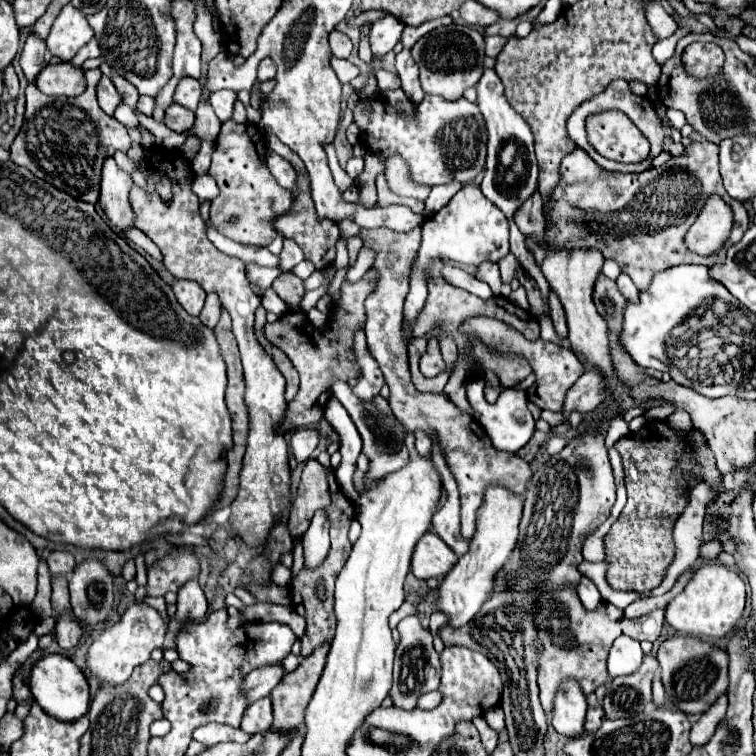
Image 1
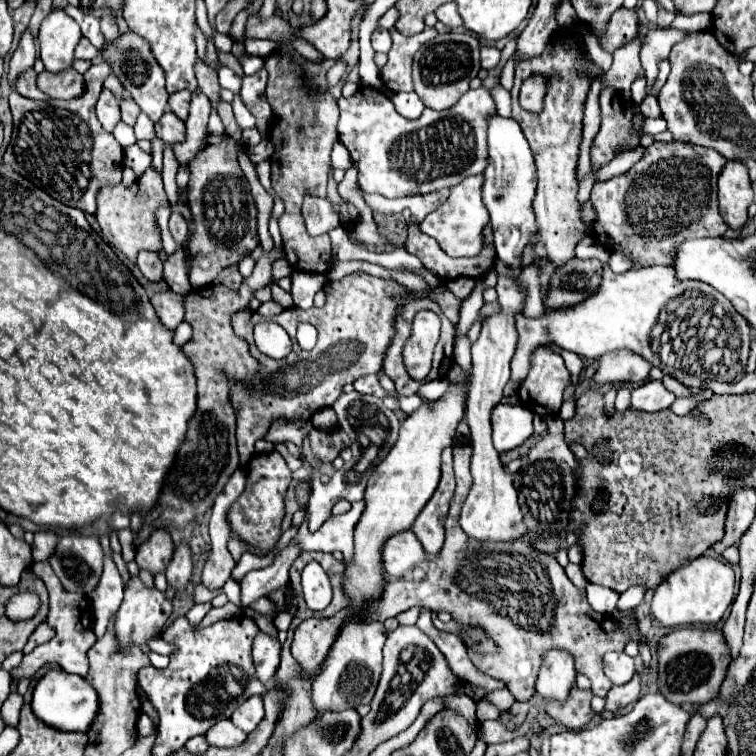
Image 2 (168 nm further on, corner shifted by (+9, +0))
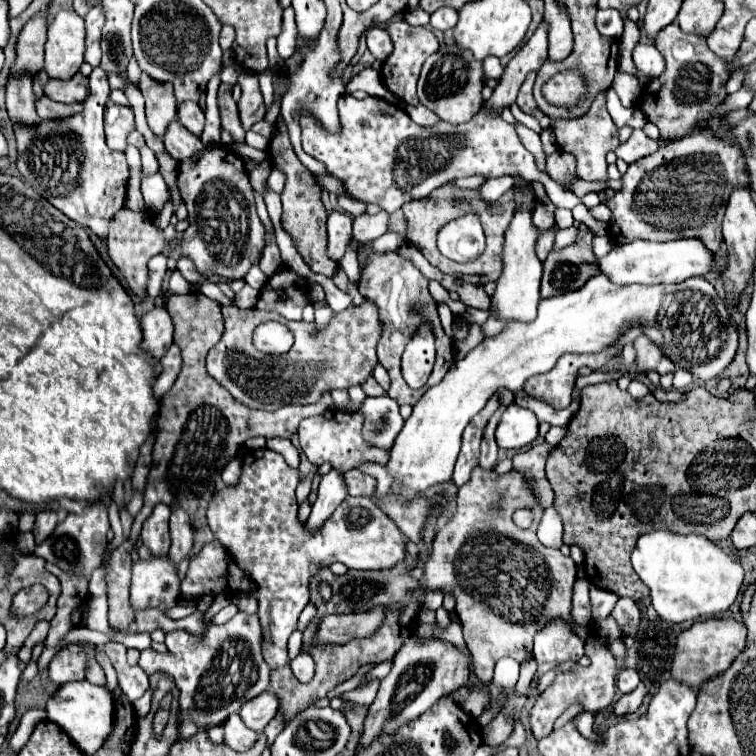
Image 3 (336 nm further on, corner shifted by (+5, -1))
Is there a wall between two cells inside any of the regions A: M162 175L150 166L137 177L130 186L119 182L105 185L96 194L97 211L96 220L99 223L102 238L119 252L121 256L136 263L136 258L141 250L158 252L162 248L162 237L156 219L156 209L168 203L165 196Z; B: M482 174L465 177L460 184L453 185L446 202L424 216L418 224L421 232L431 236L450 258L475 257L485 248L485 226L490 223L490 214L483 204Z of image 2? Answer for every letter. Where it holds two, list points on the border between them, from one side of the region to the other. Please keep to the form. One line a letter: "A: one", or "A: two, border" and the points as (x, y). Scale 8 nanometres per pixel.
A: one
B: one

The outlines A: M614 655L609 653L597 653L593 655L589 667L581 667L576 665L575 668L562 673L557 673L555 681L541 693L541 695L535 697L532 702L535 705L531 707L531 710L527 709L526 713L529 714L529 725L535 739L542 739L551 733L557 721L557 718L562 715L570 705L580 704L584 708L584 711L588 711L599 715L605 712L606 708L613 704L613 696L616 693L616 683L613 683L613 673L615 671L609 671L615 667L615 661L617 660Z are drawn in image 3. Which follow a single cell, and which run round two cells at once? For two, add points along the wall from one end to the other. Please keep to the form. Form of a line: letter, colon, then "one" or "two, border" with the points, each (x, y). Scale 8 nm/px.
A: one

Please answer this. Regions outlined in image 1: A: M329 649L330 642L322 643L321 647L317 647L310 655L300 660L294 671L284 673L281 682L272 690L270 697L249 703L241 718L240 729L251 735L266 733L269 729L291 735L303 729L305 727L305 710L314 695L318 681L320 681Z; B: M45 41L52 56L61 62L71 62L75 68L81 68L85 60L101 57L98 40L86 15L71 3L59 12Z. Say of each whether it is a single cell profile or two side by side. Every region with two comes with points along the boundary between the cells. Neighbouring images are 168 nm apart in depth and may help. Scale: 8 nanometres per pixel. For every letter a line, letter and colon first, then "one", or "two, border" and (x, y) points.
A: two, border (270, 697), (272, 722), (269, 728)
B: two, border (94, 38), (92, 37), (71, 58), (71, 61)

